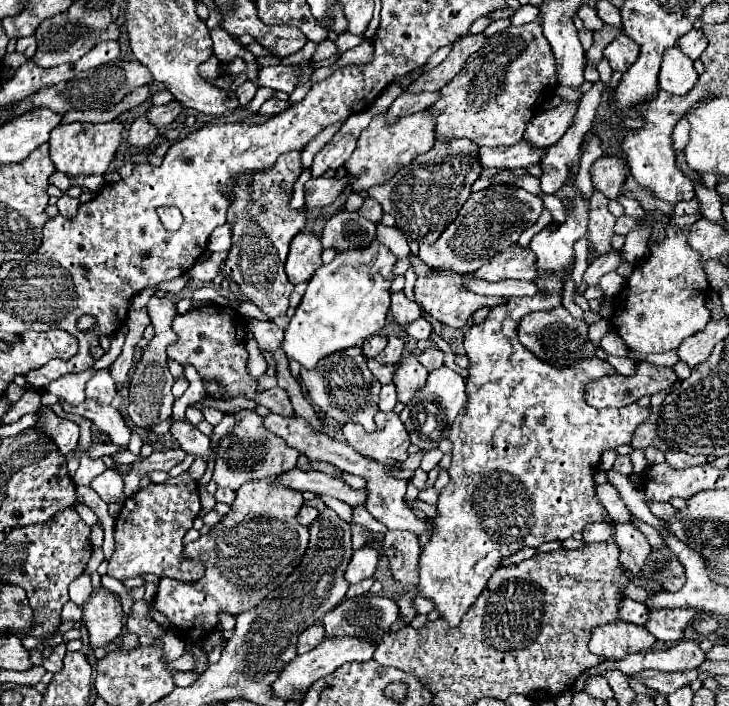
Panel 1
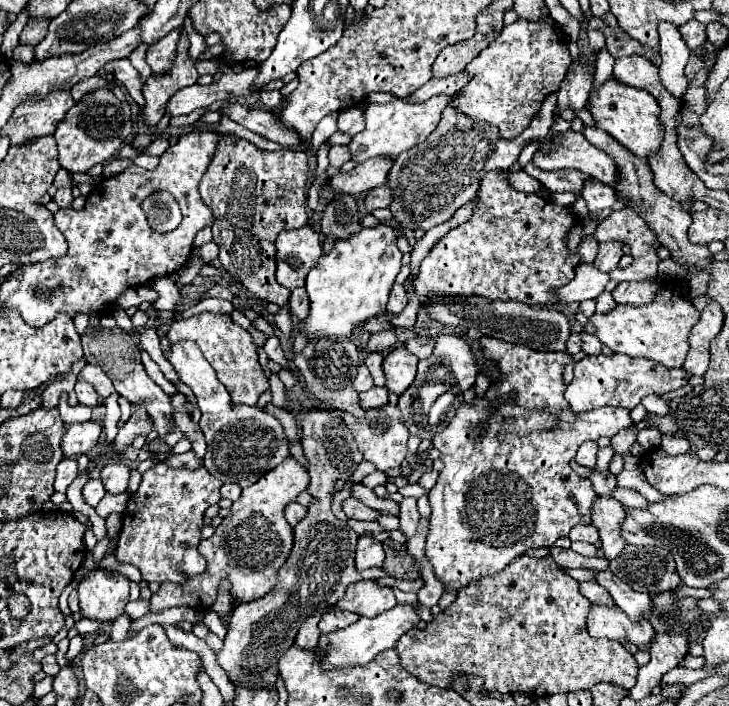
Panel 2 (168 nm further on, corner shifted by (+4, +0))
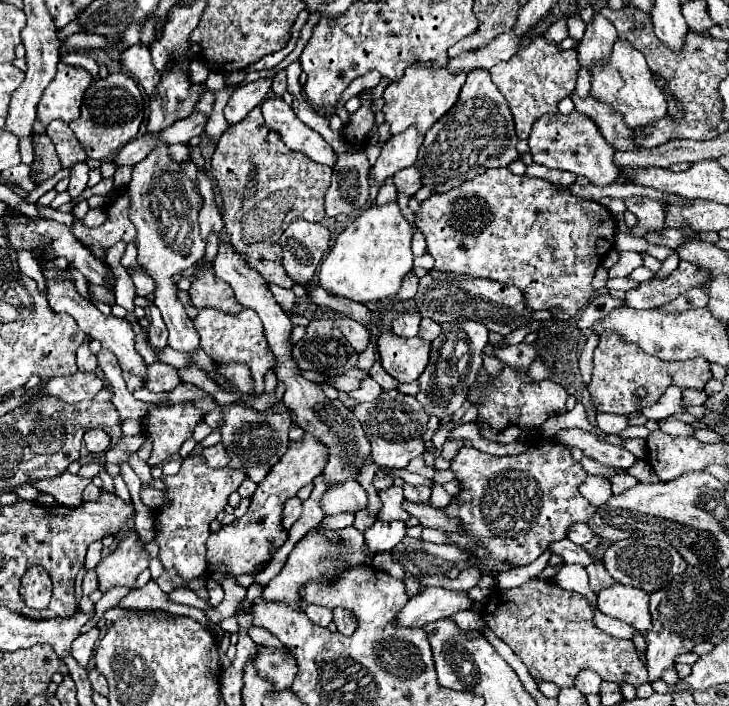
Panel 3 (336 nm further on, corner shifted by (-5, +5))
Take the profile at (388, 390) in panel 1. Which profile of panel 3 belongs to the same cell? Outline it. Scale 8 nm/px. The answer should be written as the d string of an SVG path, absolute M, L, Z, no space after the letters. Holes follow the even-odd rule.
M365 377L361 381L361 387L357 391L351 391L349 397L353 397L357 403L363 403L363 401L375 401L381 393L381 387L377 381L373 381L371 377Z

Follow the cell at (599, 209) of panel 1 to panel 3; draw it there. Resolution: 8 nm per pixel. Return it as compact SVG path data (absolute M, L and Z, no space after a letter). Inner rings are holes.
M573 111L569 115L559 113L559 115L539 117L539 121L535 121L533 125L533 131L527 143L535 163L551 169L585 175L593 185L611 185L619 175L617 167L613 165L615 149L607 145L607 141L601 137L595 121L591 121L589 117L583 117L583 113L579 111Z

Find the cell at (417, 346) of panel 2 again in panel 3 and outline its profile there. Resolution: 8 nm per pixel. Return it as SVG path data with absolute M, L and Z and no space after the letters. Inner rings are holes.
M421 319L421 329L419 329L419 337L421 337L421 339L433 341L439 333L441 333L439 323L435 323L435 321L431 321L431 319Z

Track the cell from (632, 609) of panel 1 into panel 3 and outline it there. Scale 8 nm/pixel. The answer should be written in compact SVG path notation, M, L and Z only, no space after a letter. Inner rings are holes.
M595 561L595 563L587 565L587 573L589 573L591 589L593 589L595 593L599 593L601 589L605 589L605 587L609 587L609 585L615 583L615 579L607 573L607 569L605 569L605 565L603 565L601 561Z

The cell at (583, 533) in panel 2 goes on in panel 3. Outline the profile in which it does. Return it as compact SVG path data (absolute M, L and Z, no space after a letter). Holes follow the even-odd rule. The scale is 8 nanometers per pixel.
M575 523L571 525L571 529L567 529L567 539L571 539L575 545L583 545L591 537L595 537L595 533L585 523Z

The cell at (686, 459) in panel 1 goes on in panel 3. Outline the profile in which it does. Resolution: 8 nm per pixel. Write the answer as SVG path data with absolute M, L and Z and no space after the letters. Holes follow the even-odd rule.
M667 417L667 419L661 419L659 421L659 429L667 435L673 435L673 437L691 437L695 433L695 429L683 421L677 421L673 417Z

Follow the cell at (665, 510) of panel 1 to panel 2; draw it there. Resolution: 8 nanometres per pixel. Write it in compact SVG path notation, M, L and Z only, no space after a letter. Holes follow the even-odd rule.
M616 488L614 490L614 498L618 502L622 502L626 508L642 508L642 506L648 506L648 500L638 494L636 490L624 490L624 488Z

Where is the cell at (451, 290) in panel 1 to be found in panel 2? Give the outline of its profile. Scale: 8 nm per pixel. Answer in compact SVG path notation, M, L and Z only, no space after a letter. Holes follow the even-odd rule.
M488 172L478 188L480 202L476 204L470 222L450 230L444 238L436 242L430 254L422 260L420 272L414 278L414 292L420 306L426 308L432 300L448 296L482 296L490 300L516 300L524 304L554 304L556 298L550 294L552 288L564 286L574 278L574 268L578 264L578 254L570 254L564 246L570 228L580 222L572 208L554 206L552 200L538 198L536 194L526 194L514 190L504 174Z

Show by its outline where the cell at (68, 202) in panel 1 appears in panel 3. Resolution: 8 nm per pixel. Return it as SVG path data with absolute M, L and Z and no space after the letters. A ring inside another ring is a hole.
M77 163L77 165L73 165L73 169L71 169L71 183L69 183L69 195L75 199L75 197L79 197L81 193L83 193L83 189L87 187L87 179L89 179L89 167L87 167L87 163Z

